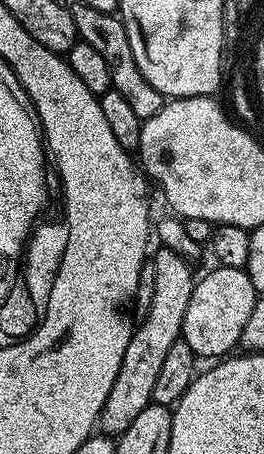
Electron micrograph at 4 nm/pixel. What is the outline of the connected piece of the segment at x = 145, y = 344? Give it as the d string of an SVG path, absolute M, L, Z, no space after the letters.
M160 247L158 251L159 253L156 256L154 253L149 260L153 266L153 274L149 277L150 284L152 283L151 305L148 306L143 321L140 324L138 321L134 325L129 338L129 346L125 346L125 358L121 358L121 370L117 370L117 378L113 378L113 390L109 390L109 398L105 398L105 406L99 415L98 427L112 438L117 438L122 432L129 430L129 426L136 420L137 414L141 414L141 410L145 410L145 406L151 403L153 386L157 382L157 373L161 370L161 362L169 351L169 346L173 346L173 342L181 339L185 310L189 306L189 294L193 294L195 289L197 276L196 273L191 273L192 265L188 260L181 258L168 248Z

